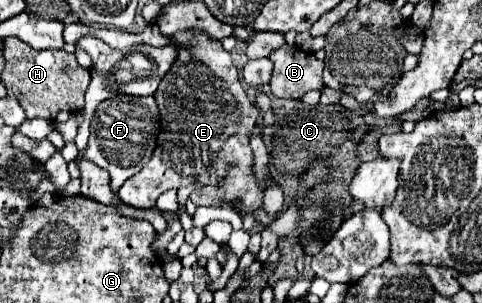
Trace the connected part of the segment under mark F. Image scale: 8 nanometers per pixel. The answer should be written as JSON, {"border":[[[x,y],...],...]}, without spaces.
{"border":[[[120,95],[106,99],[98,105],[90,121],[90,141],[88,147],[80,151],[86,161],[96,163],[98,167],[110,173],[112,189],[116,191],[126,179],[136,175],[156,149],[156,137],[160,127],[160,115],[154,97],[130,97]]]}

